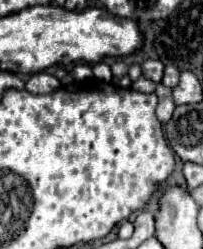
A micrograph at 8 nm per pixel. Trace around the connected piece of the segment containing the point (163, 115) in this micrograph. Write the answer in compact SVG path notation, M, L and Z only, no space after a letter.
M157 85L157 97L159 97L159 105L157 105L157 119L161 123L167 123L173 115L173 109L175 109L175 103L173 103L173 95L171 95L171 89L165 87L165 85Z

